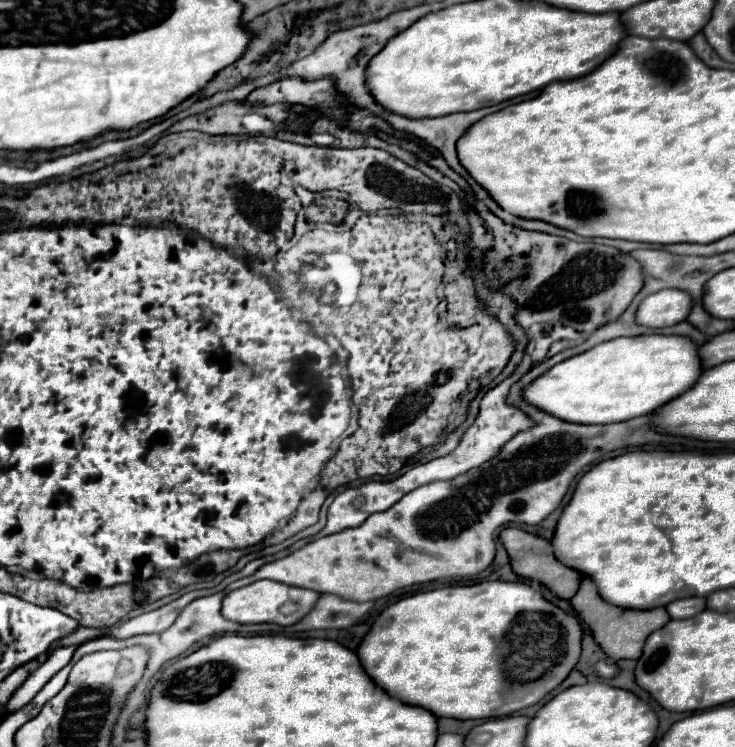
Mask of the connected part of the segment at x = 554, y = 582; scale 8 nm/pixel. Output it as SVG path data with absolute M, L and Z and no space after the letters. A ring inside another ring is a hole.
M506 528L500 532L500 540L502 544L506 546L508 550L508 556L510 556L510 564L514 568L514 572L518 576L524 576L524 578L534 578L534 580L540 580L542 584L546 584L558 598L564 598L564 600L570 600L578 588L580 588L580 582L582 582L582 574L574 568L568 568L564 564L558 562L558 558L554 556L552 552L552 544L536 534L530 534L522 528Z

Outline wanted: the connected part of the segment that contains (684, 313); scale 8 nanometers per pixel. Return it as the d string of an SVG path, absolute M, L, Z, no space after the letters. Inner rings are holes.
M670 288L644 298L636 312L636 320L638 324L650 328L666 328L686 320L690 310L692 310L690 294L684 290Z

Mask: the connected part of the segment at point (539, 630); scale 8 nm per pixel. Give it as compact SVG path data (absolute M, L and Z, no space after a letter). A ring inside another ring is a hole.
M496 580L496 582L480 582L480 584L472 584L472 586L446 586L440 590L422 592L422 594L414 594L414 596L398 600L396 604L388 606L376 618L376 622L372 624L372 630L366 634L366 638L358 646L358 656L360 656L360 662L362 662L364 670L368 672L368 676L372 680L376 680L378 686L382 686L390 696L398 698L400 702L422 706L422 708L430 710L432 714L436 714L438 718L460 718L460 720L500 718L500 716L510 716L512 712L518 712L526 706L540 702L546 694L550 694L556 686L562 684L562 680L572 672L572 668L576 666L576 662L582 654L582 634L584 634L584 630L582 630L576 614L564 612L562 608L554 606L532 586L528 586L524 582Z

